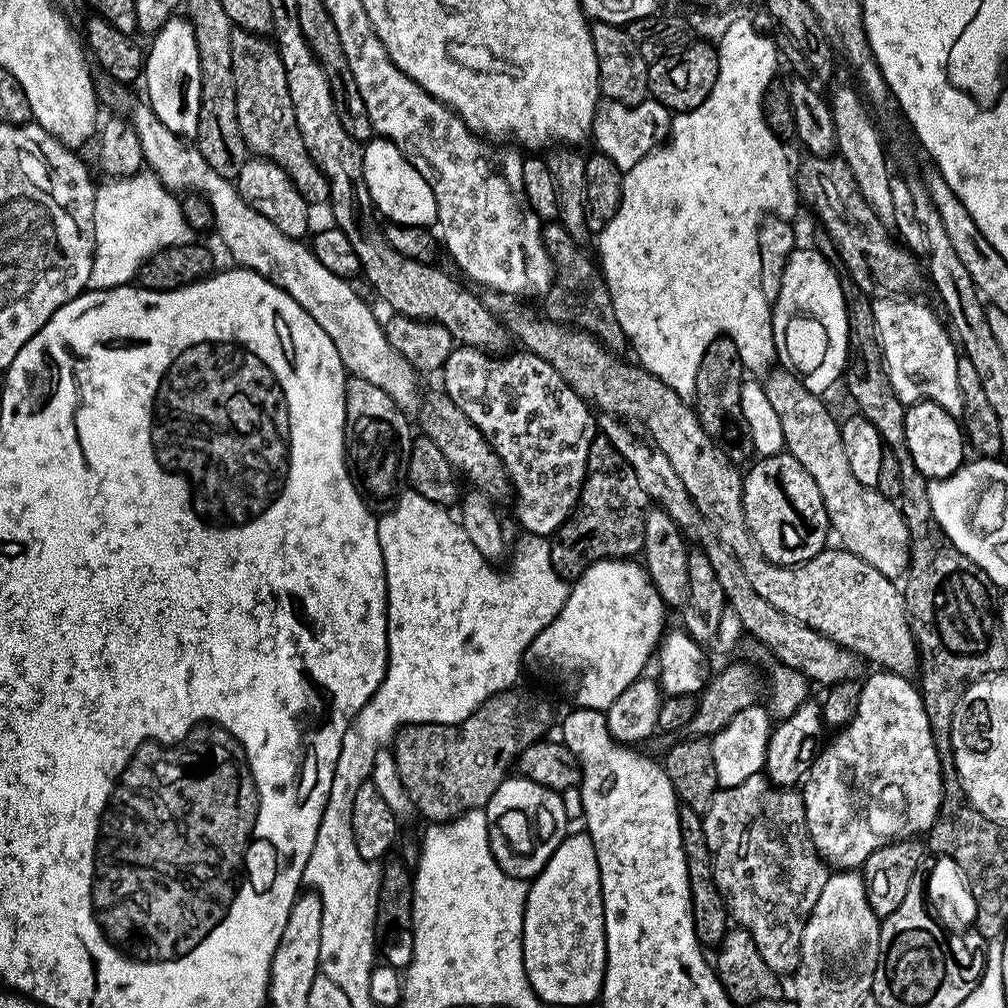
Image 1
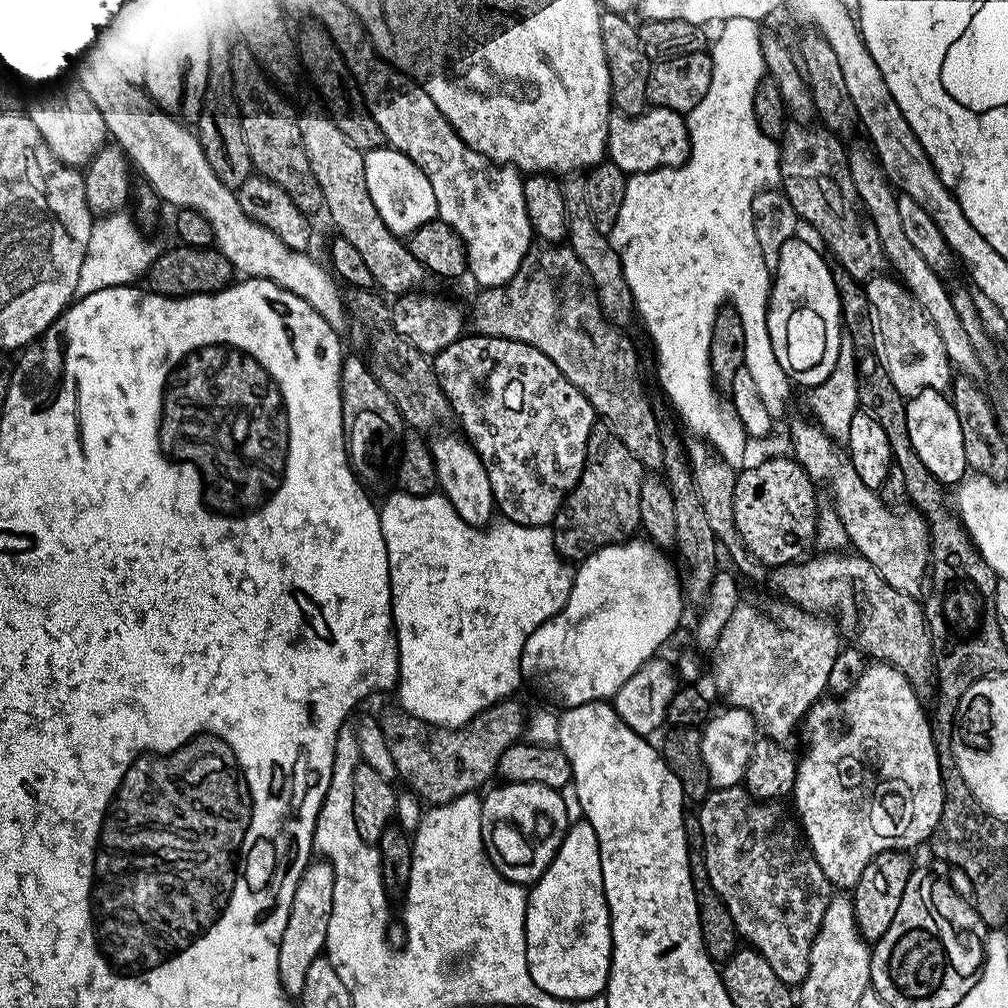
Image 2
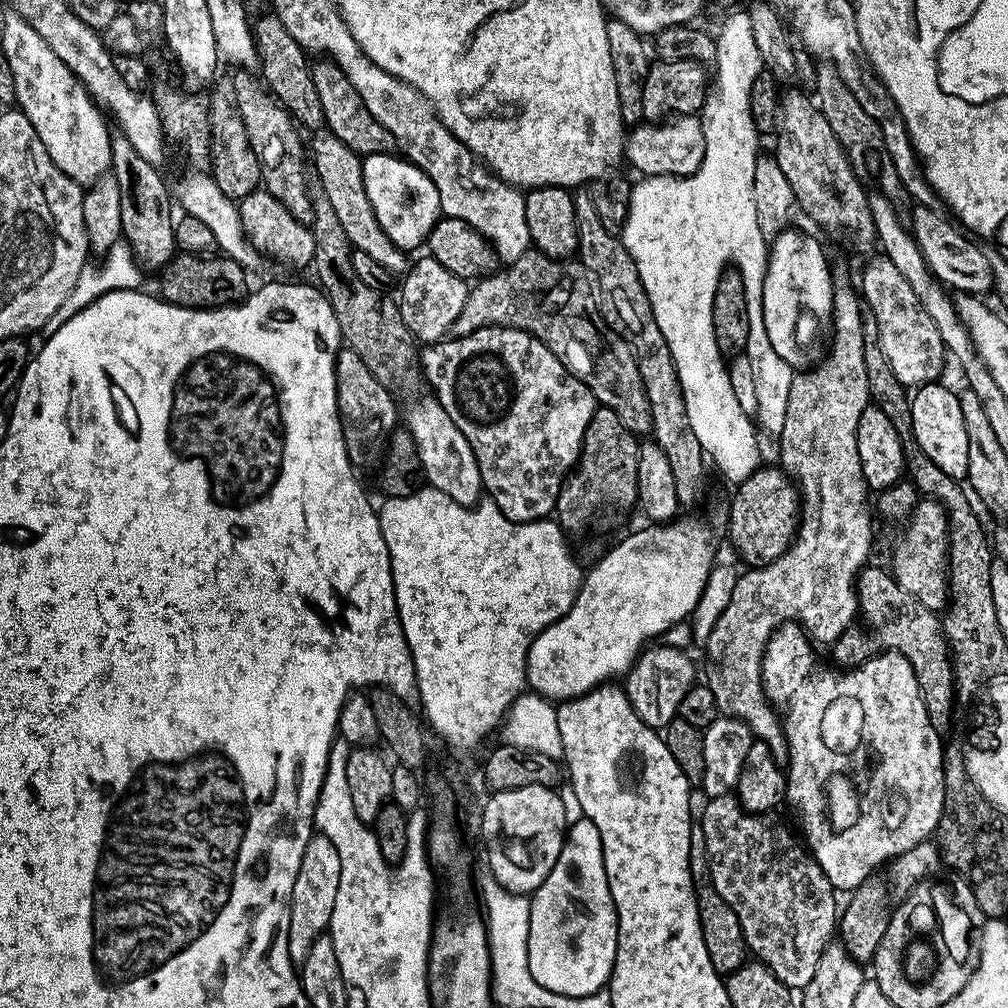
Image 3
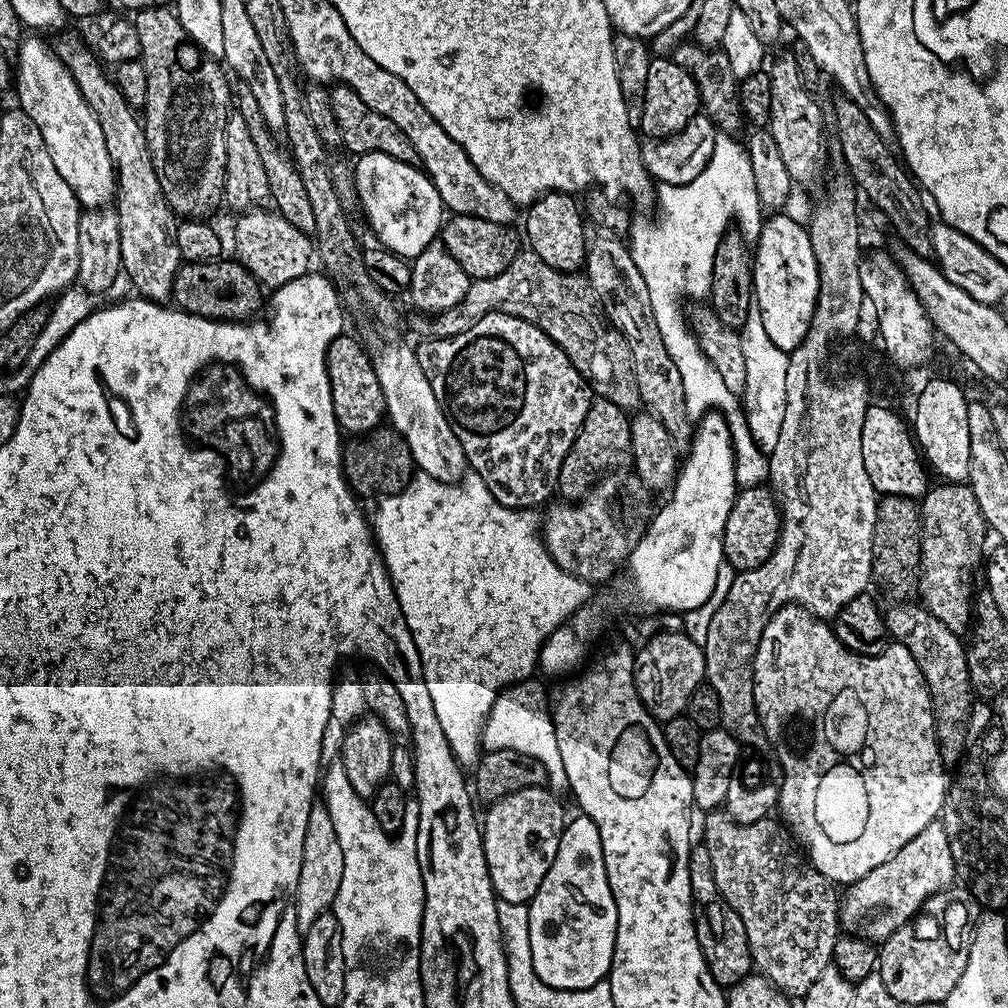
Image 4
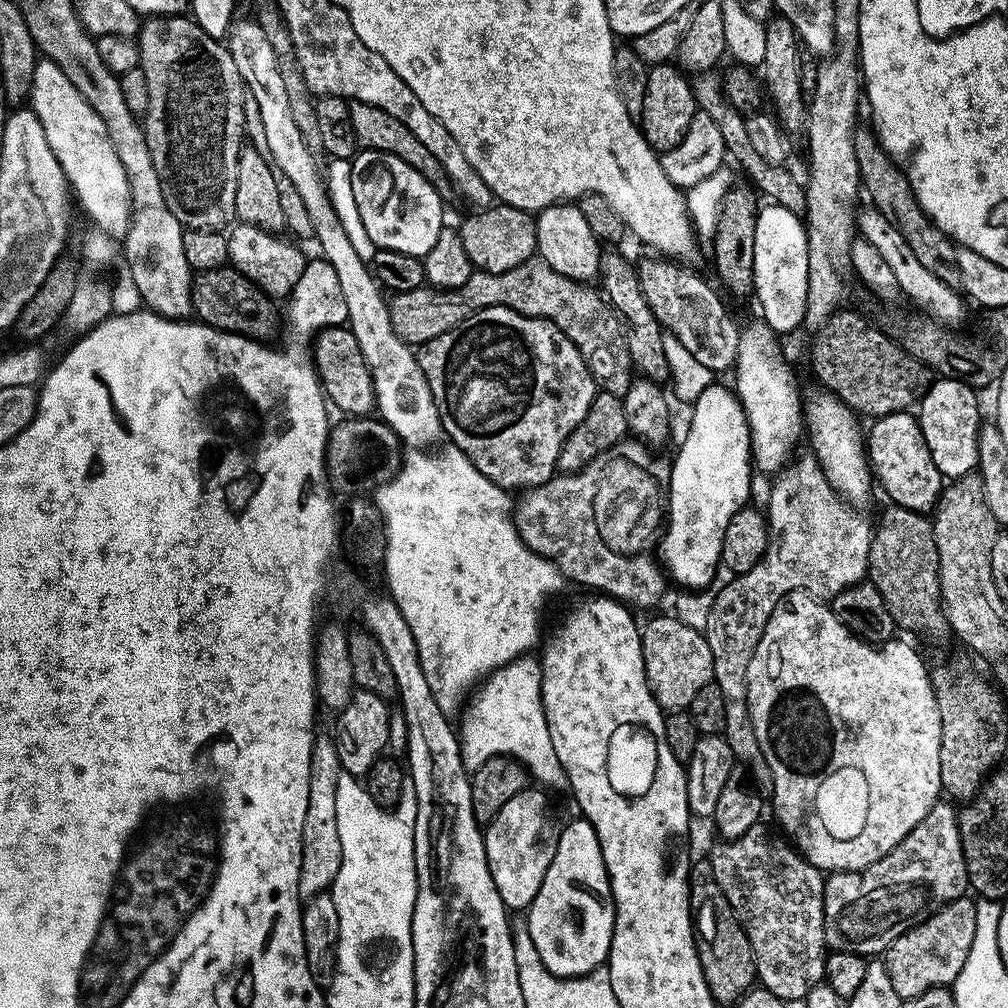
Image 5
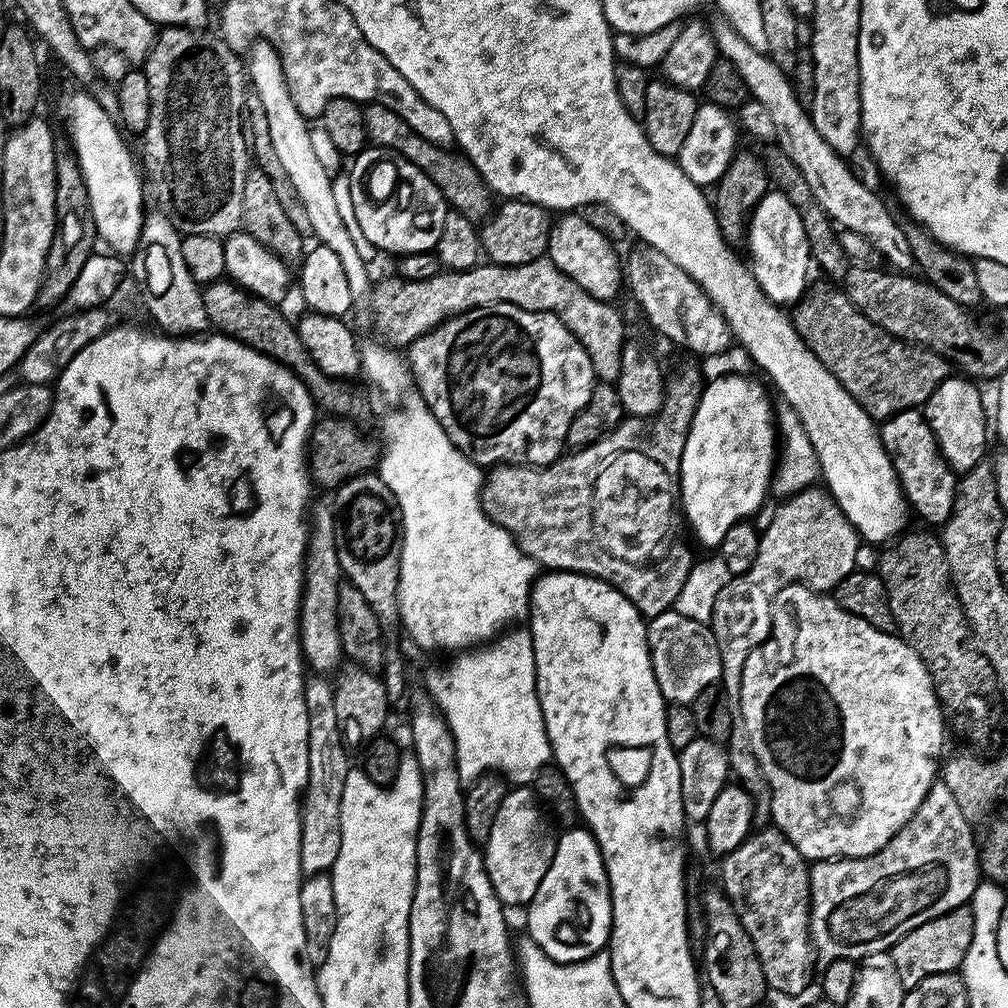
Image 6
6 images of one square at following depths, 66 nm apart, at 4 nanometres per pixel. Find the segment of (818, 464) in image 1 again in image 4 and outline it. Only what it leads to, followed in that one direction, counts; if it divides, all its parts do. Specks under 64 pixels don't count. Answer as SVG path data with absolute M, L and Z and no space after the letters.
M940 482L929 487L920 505L920 566L918 569L919 599L938 622L951 630L963 633L968 619L974 616L974 595L968 585L972 567L982 560L980 547L984 544L986 525L984 515L974 498L974 490L967 482Z

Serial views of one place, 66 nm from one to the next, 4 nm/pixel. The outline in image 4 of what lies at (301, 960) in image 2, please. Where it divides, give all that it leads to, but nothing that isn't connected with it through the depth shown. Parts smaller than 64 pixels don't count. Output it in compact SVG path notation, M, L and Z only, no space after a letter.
M322 802L313 803L310 818L306 818L306 842L302 842L302 871L298 873L298 886L294 897L297 933L310 930L313 922L331 909L338 894L338 886L342 886L343 869L342 846L338 842L334 822Z

